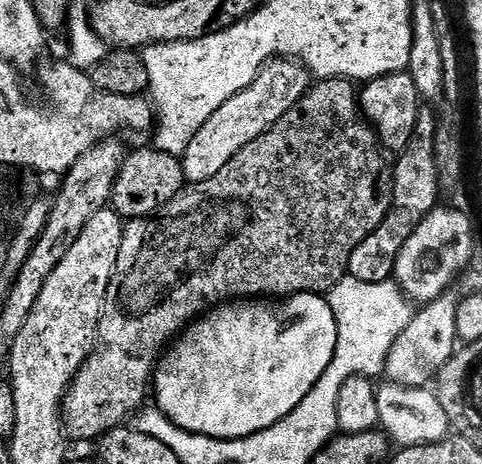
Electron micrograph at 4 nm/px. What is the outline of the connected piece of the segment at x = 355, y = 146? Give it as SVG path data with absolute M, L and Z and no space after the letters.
M344 78L314 83L305 97L291 110L287 110L287 114L283 114L283 118L274 128L255 138L255 142L243 146L243 150L239 150L239 154L235 154L235 158L231 158L231 162L227 162L227 166L223 166L223 170L219 170L215 178L189 184L160 212L152 216L139 216L125 224L123 246L119 246L119 258L115 262L111 286L107 290L105 309L99 322L93 353L77 371L77 376L65 392L65 401L61 403L61 426L70 441L96 442L103 433L122 427L146 403L145 395L150 395L155 369L163 353L170 347L171 341L180 336L206 310L237 302L242 298L284 298L297 296L301 292L328 294L344 279L354 263L355 246L359 246L359 242L366 240L380 226L393 204L391 160L388 160L390 157L382 147L376 129L366 121L358 105L358 95L354 81Z

